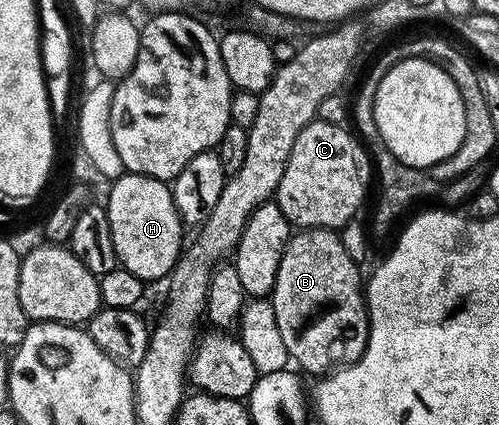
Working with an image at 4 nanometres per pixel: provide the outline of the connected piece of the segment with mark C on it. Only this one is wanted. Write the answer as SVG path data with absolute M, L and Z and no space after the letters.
M316 121L301 129L297 141L293 141L293 153L289 153L281 185L273 196L292 228L342 229L358 216L355 214L363 203L363 186L367 183L363 172L367 163L359 159L359 147L347 130L346 126Z

